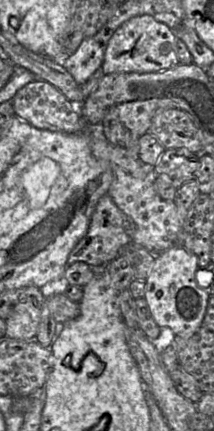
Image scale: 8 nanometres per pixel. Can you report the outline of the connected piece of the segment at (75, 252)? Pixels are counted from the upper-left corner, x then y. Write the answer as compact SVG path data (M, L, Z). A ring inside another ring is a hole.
M104 195L94 209L86 234L68 256L67 265L84 262L93 268L107 267L129 242L125 214L110 196Z

